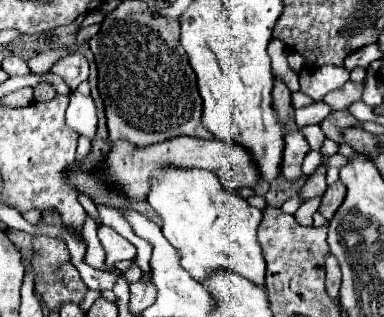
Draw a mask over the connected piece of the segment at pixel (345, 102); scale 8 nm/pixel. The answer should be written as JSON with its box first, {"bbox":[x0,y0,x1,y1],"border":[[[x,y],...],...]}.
{"bbox":[325,78,367,110],"border":[[[365,78],[363,82],[351,82],[351,80],[349,80],[349,84],[345,84],[345,86],[337,88],[337,90],[333,90],[333,92],[329,92],[327,98],[325,98],[325,102],[327,102],[333,110],[347,108],[351,102],[361,100],[361,96],[363,96],[363,88],[365,88],[365,82],[367,82],[367,78]]]}

